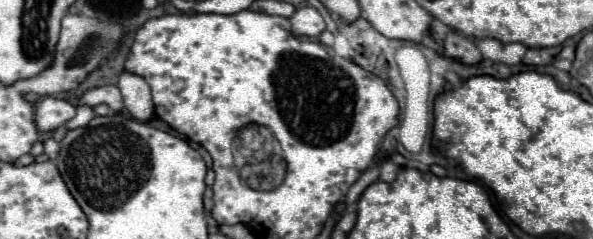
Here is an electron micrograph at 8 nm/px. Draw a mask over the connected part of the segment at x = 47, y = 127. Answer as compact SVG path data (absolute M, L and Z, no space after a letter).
M42 97L36 105L36 127L38 131L48 133L48 131L62 127L74 115L76 115L76 107L72 107L68 101L54 99L54 97Z

